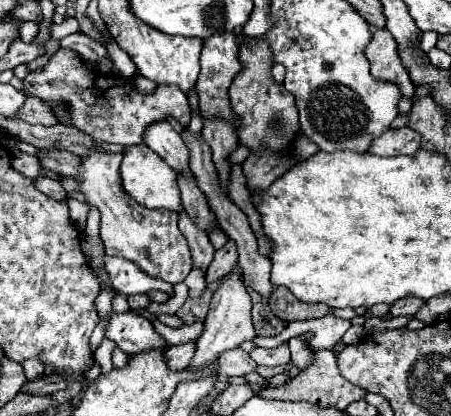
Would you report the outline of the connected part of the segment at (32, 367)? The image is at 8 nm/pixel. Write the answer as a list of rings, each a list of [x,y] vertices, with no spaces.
[[[23,362],[21,365],[27,380],[36,380],[44,374],[44,365],[41,362]]]

